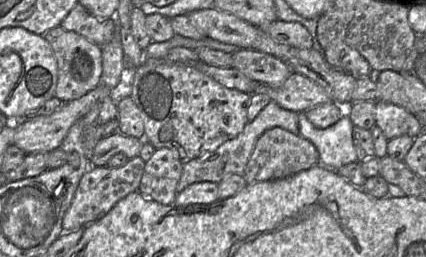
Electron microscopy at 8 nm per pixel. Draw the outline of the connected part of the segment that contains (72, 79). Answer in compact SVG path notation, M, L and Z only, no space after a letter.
M56 27L47 31L43 37L50 44L58 67L55 97L63 103L78 99L101 84L102 49L85 37L63 28Z

